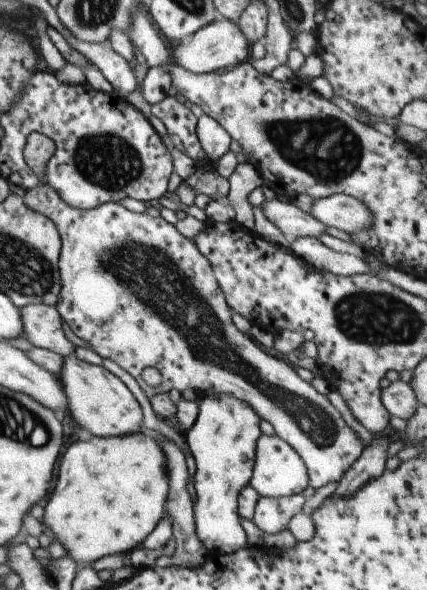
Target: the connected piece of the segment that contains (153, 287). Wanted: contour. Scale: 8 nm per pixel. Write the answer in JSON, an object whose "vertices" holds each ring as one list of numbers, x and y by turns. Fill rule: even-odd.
{"vertices":[[31,132,26,139,23,146,24,162,35,172,35,175,41,182,37,184,33,189,25,192,22,196,24,204,33,211,42,213,47,216,58,229,60,235,60,254,58,255,58,272,60,275,60,292,58,293,57,303,54,305,58,314,63,321,69,326,72,331,81,341,85,341,89,345,89,349,99,354,99,357,110,359,113,363,116,363,127,371,133,379,138,383,141,391,145,393,146,397,151,397,153,394,167,394,169,389,177,389,179,392,185,390,193,390,195,393,217,394,219,392,232,395,240,400,245,400,252,408,253,411,264,419,267,423,271,424,274,429,274,434,280,437,283,441,286,441,294,450,298,453,298,456,303,460,306,472,308,475,308,485,317,489,326,483,331,481,339,481,343,472,359,457,359,454,363,451,363,441,343,422,341,415,337,412,337,409,327,400,325,395,319,394,310,383,301,380,297,373,293,370,293,367,289,367,287,363,277,359,271,355,267,355,253,344,253,341,249,337,239,332,233,322,231,322,231,313,233,311,227,305,224,295,221,293,217,280,212,272,210,263,203,257,202,253,196,248,196,245,191,239,183,237,183,235,177,232,174,223,169,223,168,220,163,220,161,216,152,217,146,212,134,213,123,208,117,202,107,202,99,204,94,208,88,210,78,210,77,208,69,207,63,200,59,199,55,190,52,190,49,185,44,181,46,175,46,165,48,159,53,153,54,143,45,135,39,132],[145,367,153,367,159,371,161,381,157,386,149,386,143,382,141,378,141,371]]}

